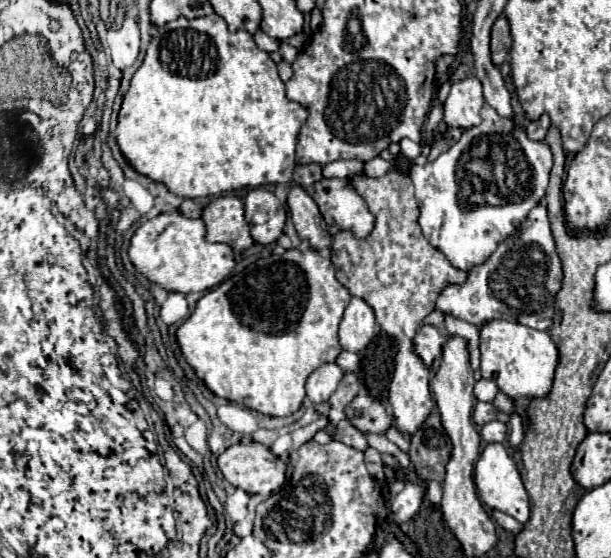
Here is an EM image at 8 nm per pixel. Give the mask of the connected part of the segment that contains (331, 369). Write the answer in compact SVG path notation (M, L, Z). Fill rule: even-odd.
M336 363L320 365L306 381L306 397L312 403L326 403L330 395L336 391L344 373Z

